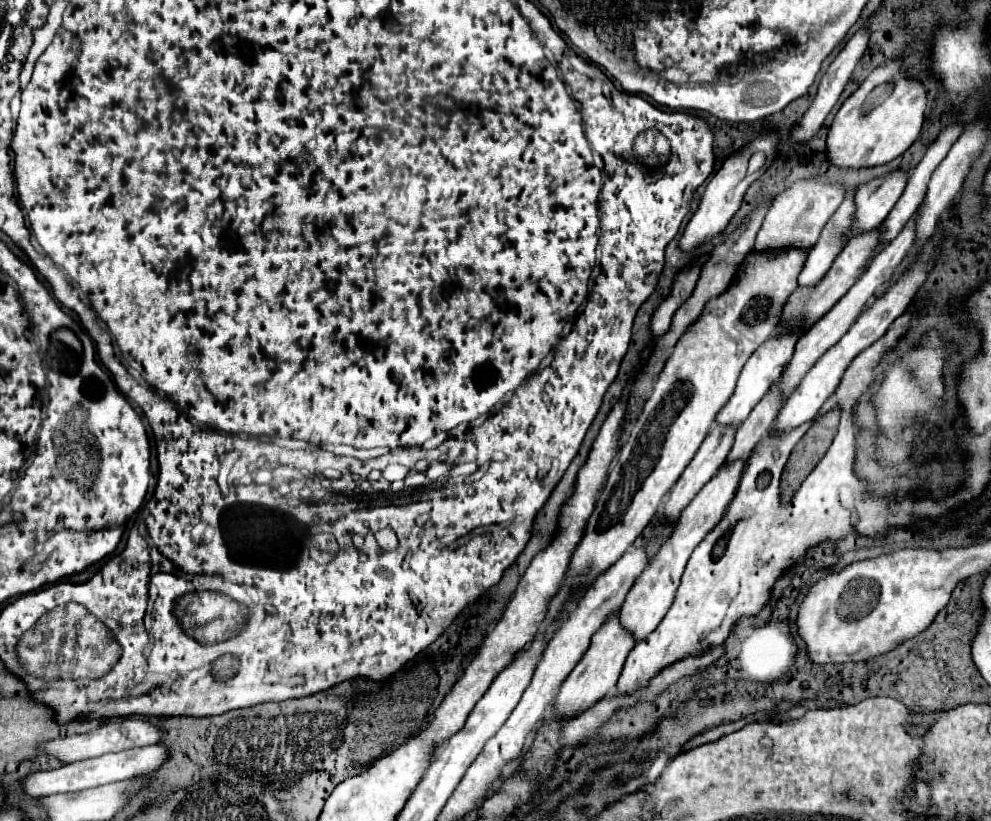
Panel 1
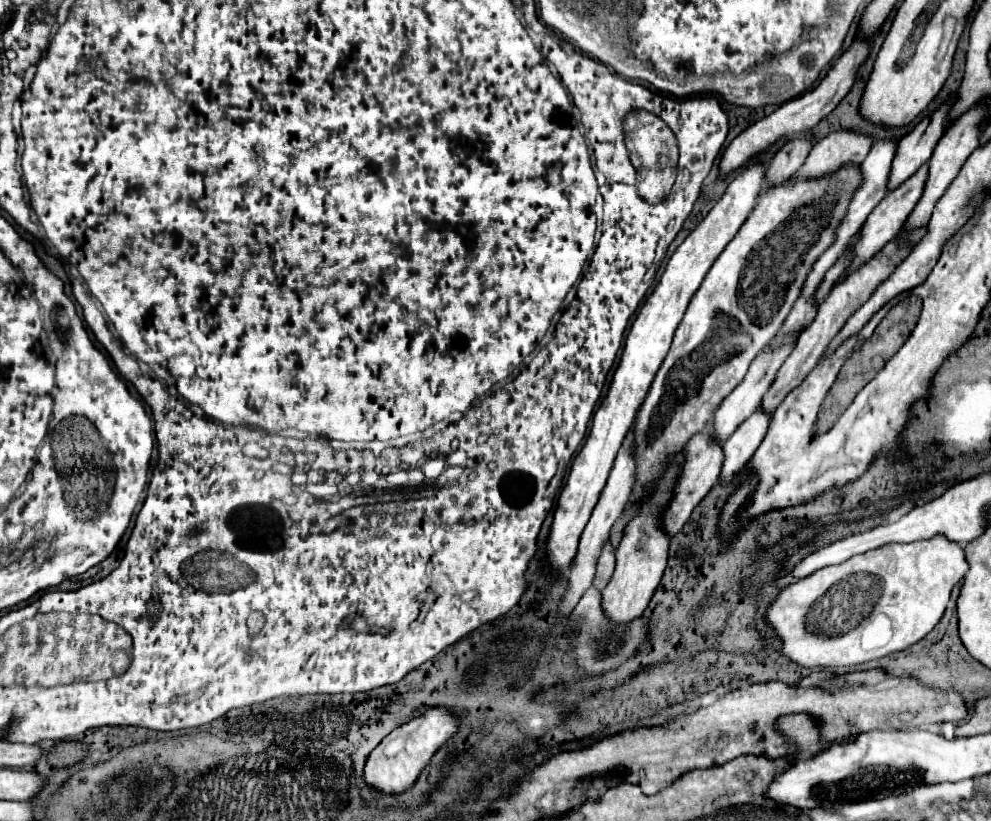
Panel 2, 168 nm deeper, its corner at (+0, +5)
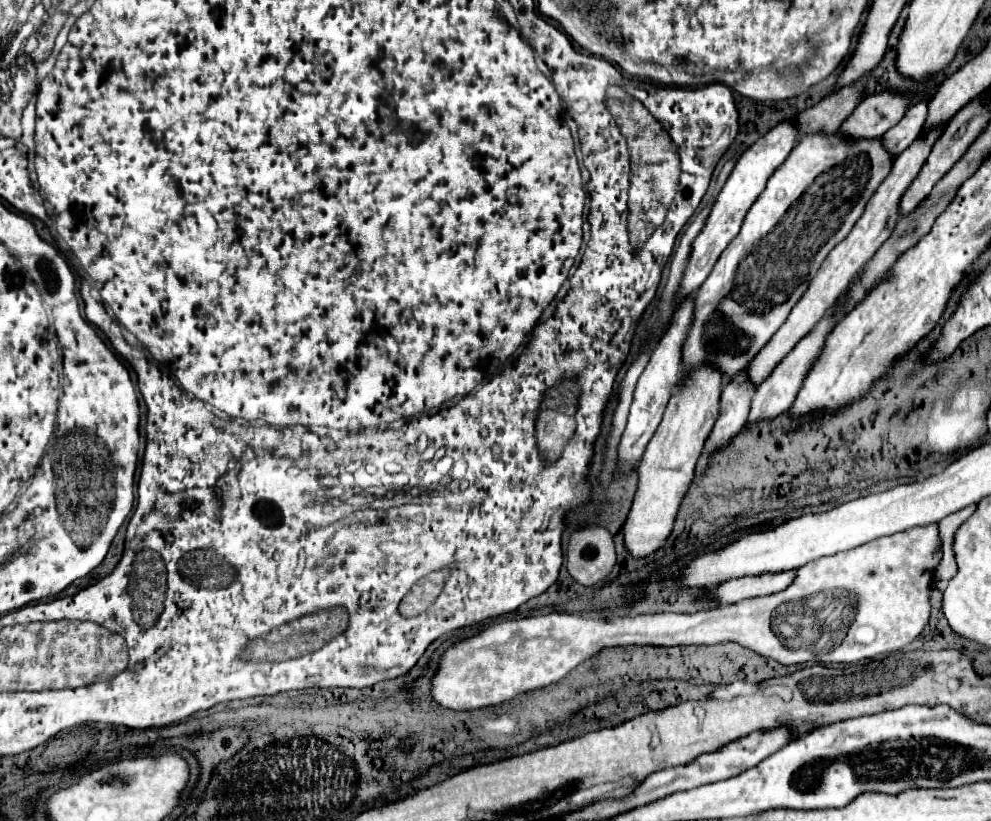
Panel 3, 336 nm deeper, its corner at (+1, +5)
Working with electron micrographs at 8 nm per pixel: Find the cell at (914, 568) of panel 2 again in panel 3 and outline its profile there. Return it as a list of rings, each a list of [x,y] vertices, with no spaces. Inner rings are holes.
[[[937,523],[911,527],[907,531],[873,539],[853,551],[841,551],[837,555],[815,559],[797,569],[797,579],[783,591],[745,599],[737,605],[723,605],[713,611],[697,611],[691,615],[657,613],[637,617],[579,617],[565,613],[551,613],[543,617],[527,617],[519,621],[497,623],[479,635],[461,641],[445,651],[439,663],[439,671],[433,677],[433,699],[455,711],[471,711],[479,707],[499,705],[513,699],[519,693],[545,687],[563,679],[577,663],[599,653],[603,647],[615,645],[715,645],[737,641],[755,653],[775,659],[781,665],[799,663],[859,663],[863,659],[885,657],[893,651],[901,651],[915,637],[921,635],[931,617],[931,583],[937,565],[941,563],[941,539]]]

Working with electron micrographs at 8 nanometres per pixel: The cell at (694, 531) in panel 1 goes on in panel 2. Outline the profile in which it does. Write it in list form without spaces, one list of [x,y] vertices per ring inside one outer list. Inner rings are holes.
[[[758,407],[724,443],[724,467],[720,481],[732,481],[732,477],[740,471],[740,467],[754,455],[758,449],[758,443],[766,437],[766,431],[770,427],[772,413]]]

